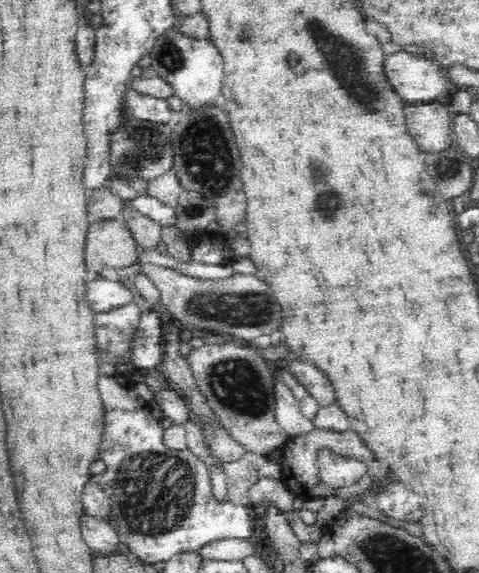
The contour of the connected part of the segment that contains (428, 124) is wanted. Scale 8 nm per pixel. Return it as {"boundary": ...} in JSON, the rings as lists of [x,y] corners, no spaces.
{"boundary":[[[448,99],[429,103],[406,103],[407,130],[424,153],[441,152],[454,146],[453,111]]]}

